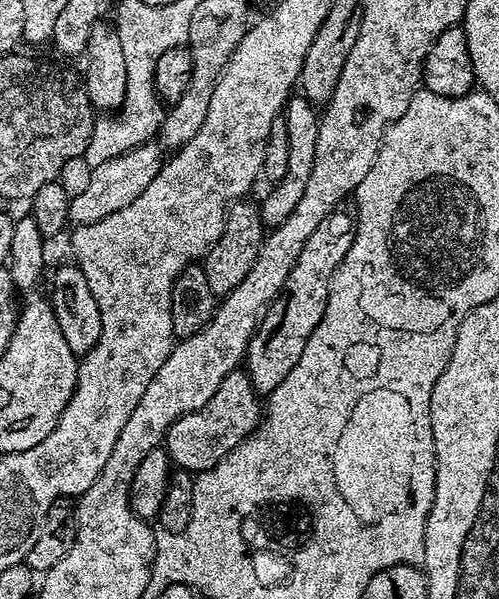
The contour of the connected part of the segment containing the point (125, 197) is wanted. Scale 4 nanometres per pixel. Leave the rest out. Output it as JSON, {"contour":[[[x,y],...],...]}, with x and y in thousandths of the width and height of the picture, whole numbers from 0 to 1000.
{"contour":[[[315,237],[283,239],[273,249],[224,269],[208,269],[208,275],[192,275],[184,302],[176,302],[176,316],[140,334],[140,372],[190,372],[216,362],[216,356],[232,356],[232,349],[248,349],[248,342],[265,342],[265,336],[273,336],[273,329],[281,329],[281,322],[305,309],[313,289],[323,282],[329,270],[323,250],[327,247]]]}

